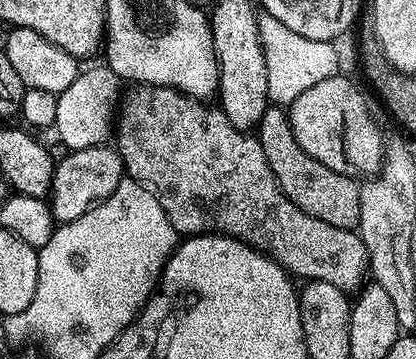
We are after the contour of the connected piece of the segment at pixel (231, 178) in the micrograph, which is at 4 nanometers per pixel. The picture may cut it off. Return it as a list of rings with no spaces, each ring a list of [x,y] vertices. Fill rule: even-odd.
[[[143,84],[133,85],[129,90],[132,91],[129,94],[127,91],[123,95],[118,107],[118,113],[114,119],[114,145],[116,151],[122,156],[122,164],[127,177],[131,181],[142,184],[156,197],[158,204],[162,204],[162,212],[166,212],[166,220],[170,220],[170,224],[175,228],[177,235],[213,234],[226,238],[239,238],[241,242],[255,247],[256,250],[261,250],[263,254],[267,254],[268,257],[274,259],[283,270],[288,271],[289,275],[295,276],[297,279],[300,277],[300,280],[309,282],[334,284],[334,288],[345,292],[355,291],[365,281],[363,278],[366,278],[366,275],[369,273],[368,253],[366,252],[366,244],[362,244],[359,233],[356,230],[334,228],[334,224],[326,224],[326,220],[317,220],[315,216],[302,212],[302,208],[298,208],[298,204],[291,202],[282,192],[274,172],[270,172],[270,164],[266,160],[266,152],[262,152],[262,144],[255,133],[236,128],[226,116],[226,112],[220,109],[219,105],[209,104],[207,101],[192,98],[190,95],[181,92],[181,90],[175,90],[169,86],[146,86]]]

